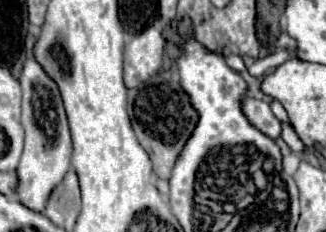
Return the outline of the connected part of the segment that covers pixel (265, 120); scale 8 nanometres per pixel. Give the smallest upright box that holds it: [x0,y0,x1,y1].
[243,98,281,140]

